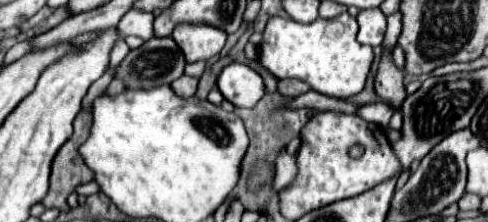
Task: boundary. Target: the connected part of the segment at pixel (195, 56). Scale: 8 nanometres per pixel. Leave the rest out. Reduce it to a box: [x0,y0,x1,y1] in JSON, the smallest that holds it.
[172,25,226,63]

